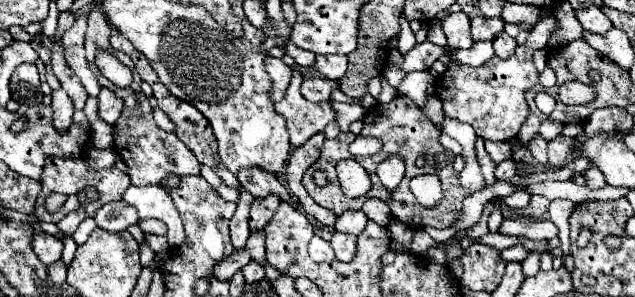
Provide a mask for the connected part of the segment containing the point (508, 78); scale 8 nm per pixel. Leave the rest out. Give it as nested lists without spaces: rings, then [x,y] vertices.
[[[546,17],[538,21],[536,27],[530,31],[528,43],[518,45],[516,55],[508,59],[500,59],[494,55],[482,67],[470,67],[452,61],[452,69],[448,69],[444,77],[440,77],[438,81],[440,91],[436,91],[436,95],[442,101],[444,115],[472,125],[476,135],[482,139],[492,139],[492,141],[514,139],[528,117],[528,103],[524,99],[524,93],[538,83],[538,71],[532,63],[532,53],[536,49],[546,47],[554,27],[556,27],[556,17]]]

